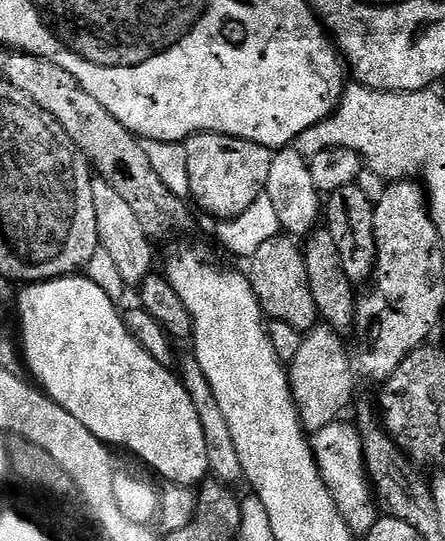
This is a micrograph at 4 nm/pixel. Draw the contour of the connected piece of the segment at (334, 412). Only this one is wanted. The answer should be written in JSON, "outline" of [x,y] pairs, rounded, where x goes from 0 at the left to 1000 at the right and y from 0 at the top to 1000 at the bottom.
{"outline":[[[712,603],[683,621],[670,656],[645,675],[647,710],[656,715],[656,741],[674,769],[685,800],[708,802],[733,787],[757,782],[782,754],[800,725],[800,688],[773,645],[766,616],[735,603]]]}

